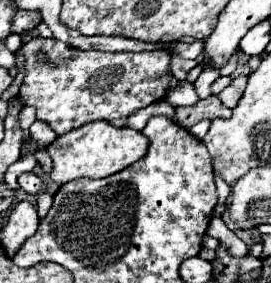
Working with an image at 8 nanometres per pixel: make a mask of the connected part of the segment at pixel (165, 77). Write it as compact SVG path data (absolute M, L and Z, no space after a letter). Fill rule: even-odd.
M35 36L25 42L19 50L19 56L25 58L25 78L19 90L19 98L23 98L25 106L33 106L37 110L37 120L47 122L59 136L79 128L93 120L107 120L113 126L125 126L127 116L139 108L145 108L157 100L161 100L177 80L169 72L171 56L165 50L155 52L99 52L99 50L75 50L57 38L41 38ZM43 50L49 54L47 64L39 64L35 60L35 52Z

